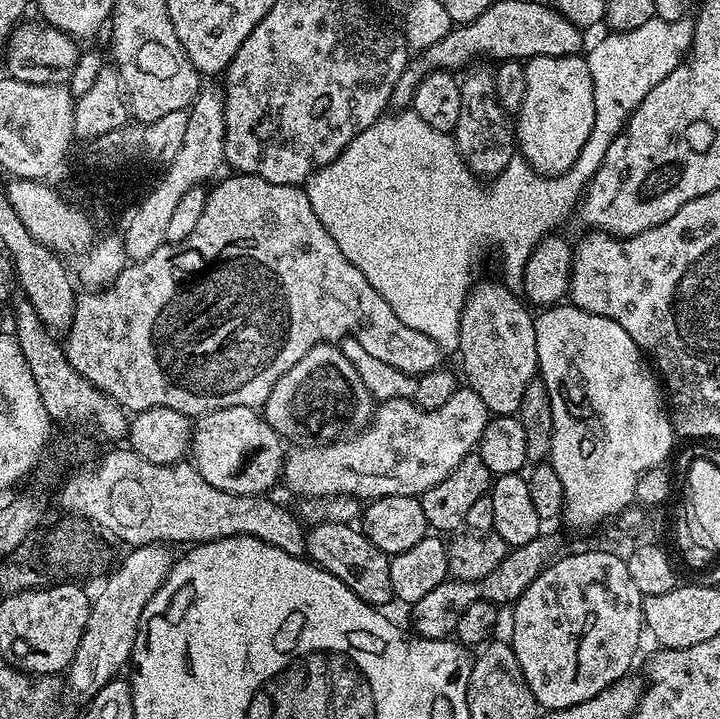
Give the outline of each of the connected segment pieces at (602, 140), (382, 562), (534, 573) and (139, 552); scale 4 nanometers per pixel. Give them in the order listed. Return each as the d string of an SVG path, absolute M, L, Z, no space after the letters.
M657 18L638 26L638 30L609 31L608 36L602 37L592 49L590 49L591 47L587 49L586 59L594 86L594 128L590 130L590 136L586 138L586 144L582 146L582 152L578 154L574 166L570 166L570 170L563 172L561 176L549 178L539 175L522 158L513 158L504 170L485 183L466 166L466 162L460 157L455 139L449 133L434 130L434 126L422 122L422 118L418 118L418 114L414 111L396 110L393 116L385 114L375 120L370 127L362 130L362 134L358 134L352 139L350 146L346 146L346 150L342 150L342 154L338 154L338 158L334 158L334 162L317 168L308 177L306 191L310 198L310 206L314 206L314 214L318 214L318 222L322 222L322 226L326 226L326 230L330 230L330 238L334 238L334 242L338 242L338 250L342 250L342 254L346 254L348 261L354 266L358 266L358 270L362 270L362 274L366 274L366 282L370 282L370 286L374 286L374 290L378 290L378 294L382 294L382 298L386 298L386 302L390 302L390 310L394 310L394 314L398 314L398 318L402 318L402 322L406 326L410 326L410 330L418 330L422 334L426 334L426 338L434 338L434 342L438 342L441 353L455 353L460 346L460 315L464 309L464 297L474 283L472 267L475 266L480 251L487 244L500 244L500 256L504 259L505 266L516 274L523 273L530 254L539 246L541 240L546 236L553 235L559 229L556 227L571 212L573 215L574 209L579 205L584 195L584 189L587 188L594 174L602 166L602 158L606 158L606 150L610 150L610 142L614 142L616 135L624 129L624 123L632 117L632 111L642 102L642 98L646 98L646 94L650 94L650 90L654 90L654 86L658 86L658 82L662 82L662 78L666 78L666 74L670 74L670 70L677 68L687 57L692 45L692 26L693 21L688 18L683 20Z
M333 520L316 522L307 529L304 537L307 557L313 564L325 568L338 582L342 582L362 602L371 604L373 608L383 609L384 604L393 603L392 587L390 586L390 557L370 538L366 538L359 527L352 524L339 524Z
M542 534L538 538L534 538L534 542L526 542L526 546L511 549L508 555L502 558L502 562L498 562L498 566L494 566L494 570L485 580L449 578L438 586L434 586L434 590L430 590L430 594L418 598L418 602L411 605L412 624L416 627L413 628L415 635L427 640L449 639L455 633L458 618L462 618L466 606L479 600L485 600L497 606L515 605L516 599L527 590L530 582L534 582L534 578L538 578L540 571L557 559L556 547L559 544L558 537Z
M144 544L140 548L132 548L129 556L113 570L108 576L108 581L100 588L100 593L92 600L90 618L86 618L86 630L82 630L82 642L78 642L78 650L74 650L72 663L66 669L66 688L76 696L90 698L106 686L106 682L117 679L120 672L125 671L126 665L132 659L134 642L140 629L142 610L146 610L146 602L162 586L162 582L168 577L168 571L174 563L173 549L167 544Z

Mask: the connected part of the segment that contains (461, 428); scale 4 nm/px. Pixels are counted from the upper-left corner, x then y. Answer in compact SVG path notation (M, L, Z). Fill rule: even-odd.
M467 386L457 387L450 402L429 412L412 400L381 400L375 405L370 423L349 440L336 440L333 444L312 442L309 448L289 447L282 484L303 498L354 496L361 502L383 496L419 498L430 486L438 486L462 458L473 455L489 419L486 402Z

